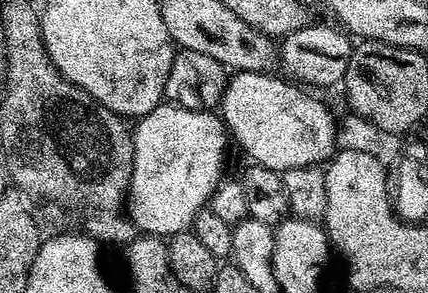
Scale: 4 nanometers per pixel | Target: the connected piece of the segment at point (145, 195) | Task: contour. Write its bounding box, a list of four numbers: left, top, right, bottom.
[127,100,231,236]

